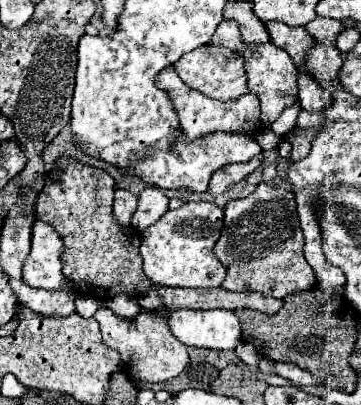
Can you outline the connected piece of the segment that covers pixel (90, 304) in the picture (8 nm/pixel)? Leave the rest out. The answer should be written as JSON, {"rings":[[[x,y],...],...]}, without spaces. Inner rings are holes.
{"rings":[[[77,297],[77,299],[75,299],[75,305],[77,305],[77,313],[79,313],[81,317],[93,317],[95,309],[99,307],[93,297]]]}

